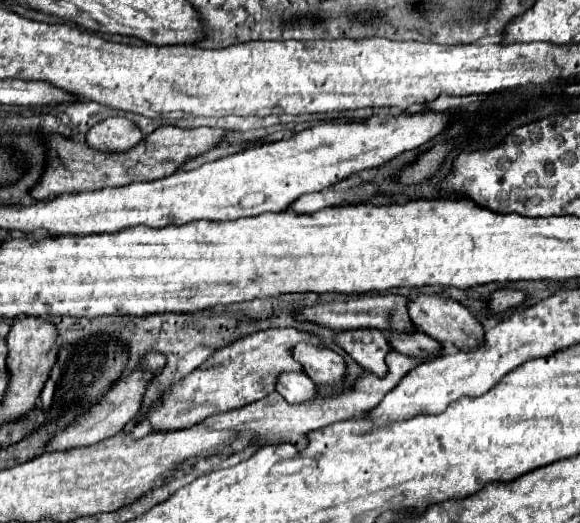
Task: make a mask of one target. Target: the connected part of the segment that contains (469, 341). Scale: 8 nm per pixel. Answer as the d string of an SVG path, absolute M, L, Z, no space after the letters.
M417 295L417 299L411 303L411 319L429 337L437 339L439 343L453 345L461 351L477 349L483 343L483 323L465 305L453 299L441 299L439 295Z

